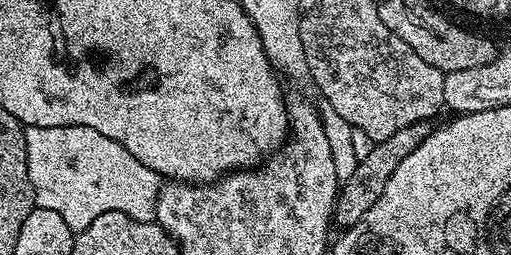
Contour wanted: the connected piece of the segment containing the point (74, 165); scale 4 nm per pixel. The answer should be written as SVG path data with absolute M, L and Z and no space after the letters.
M48 126L47 128L26 128L26 161L28 178L34 187L34 203L44 210L56 210L74 233L80 233L92 226L95 218L109 212L126 212L140 222L155 219L154 211L158 201L160 177L144 162L132 158L120 142L104 138L100 130L88 126Z

